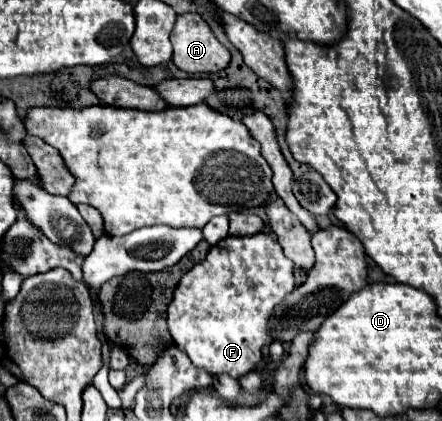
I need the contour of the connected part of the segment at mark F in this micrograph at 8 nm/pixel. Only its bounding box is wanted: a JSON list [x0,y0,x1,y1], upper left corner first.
[167,233,293,379]

